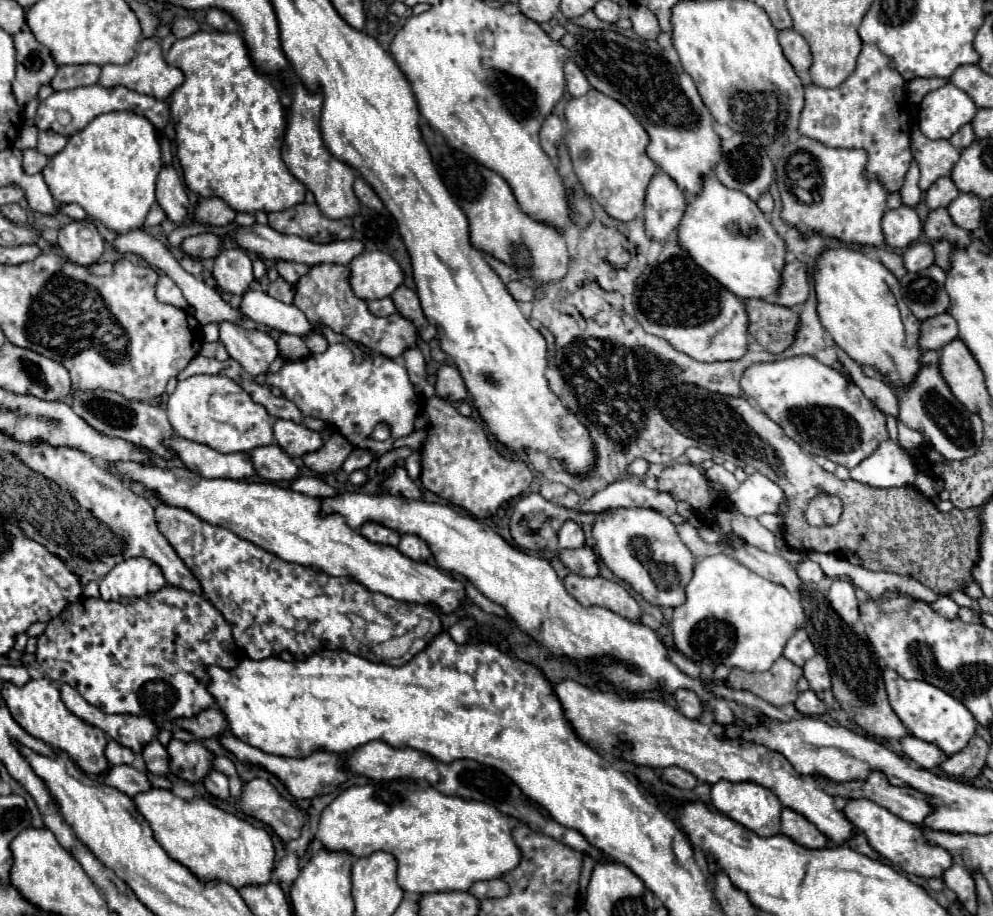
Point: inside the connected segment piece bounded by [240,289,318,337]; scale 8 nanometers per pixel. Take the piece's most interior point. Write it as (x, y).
(259, 306)

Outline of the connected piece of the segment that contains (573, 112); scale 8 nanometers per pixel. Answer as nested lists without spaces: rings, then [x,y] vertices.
[[[596,89],[570,99],[564,115],[568,123],[566,145],[584,191],[594,197],[610,217],[618,221],[636,219],[644,211],[646,187],[658,173],[658,167],[646,155],[650,143],[646,129],[620,101]]]

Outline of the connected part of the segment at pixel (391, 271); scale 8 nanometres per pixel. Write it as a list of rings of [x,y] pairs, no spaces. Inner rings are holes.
[[[364,251],[350,263],[350,271],[354,293],[366,301],[390,297],[404,281],[400,265],[384,251]]]

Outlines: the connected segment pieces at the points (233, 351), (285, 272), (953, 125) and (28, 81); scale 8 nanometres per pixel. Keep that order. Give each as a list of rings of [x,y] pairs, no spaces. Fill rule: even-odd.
[[[224,323],[218,327],[220,341],[226,345],[230,357],[238,361],[250,377],[266,373],[270,363],[278,357],[278,345],[268,333],[248,331],[232,323]]]
[[[280,261],[278,263],[278,275],[284,277],[288,283],[296,283],[302,275],[306,275],[310,271],[308,265],[304,263],[294,263],[294,261]]]
[[[952,83],[928,93],[920,103],[918,127],[928,139],[950,139],[976,115],[974,101]]]
[[[22,29],[14,35],[16,47],[16,79],[12,83],[12,91],[16,101],[24,107],[28,101],[38,97],[42,85],[48,85],[58,65],[48,47],[44,47],[30,29]]]

